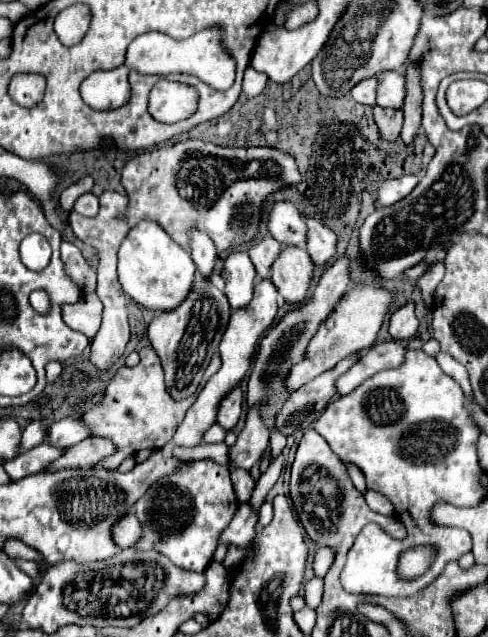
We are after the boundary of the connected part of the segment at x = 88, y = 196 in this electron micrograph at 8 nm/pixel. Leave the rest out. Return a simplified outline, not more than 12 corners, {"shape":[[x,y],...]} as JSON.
{"shape":[[93,193],[75,201],[73,211],[95,217],[99,201]]}

